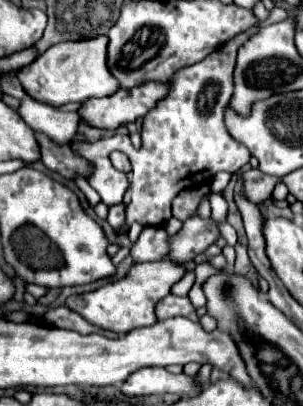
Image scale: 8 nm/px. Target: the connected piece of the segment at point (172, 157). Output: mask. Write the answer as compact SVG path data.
M257 28L237 34L201 62L185 66L171 76L169 94L143 118L141 148L133 147L128 135L119 134L97 142L73 144L73 148L97 168L109 160L109 152L113 150L129 156L133 164L133 170L129 172L129 202L125 208L125 226L117 230L119 234L127 234L133 222L139 222L141 226L159 226L167 222L171 218L171 200L181 192L179 182L195 176L195 186L201 186L219 170L235 174L249 162L249 150L231 138L225 128L223 108L231 98L231 74L235 68L237 48L255 32Z

